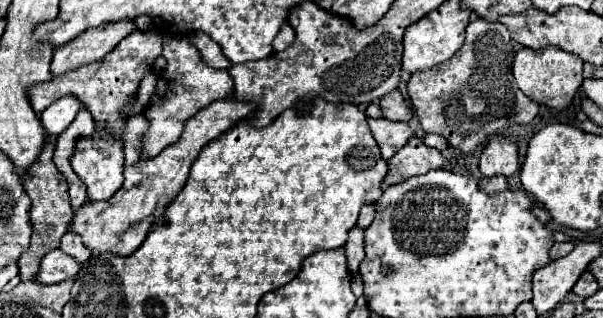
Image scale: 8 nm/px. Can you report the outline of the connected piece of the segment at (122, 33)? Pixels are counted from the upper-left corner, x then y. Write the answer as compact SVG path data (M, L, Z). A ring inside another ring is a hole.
M131 20L105 24L101 28L89 28L71 44L55 48L53 62L51 62L51 74L61 76L67 74L73 68L81 68L93 62L99 62L107 52L111 52L125 36L135 32L137 26Z

